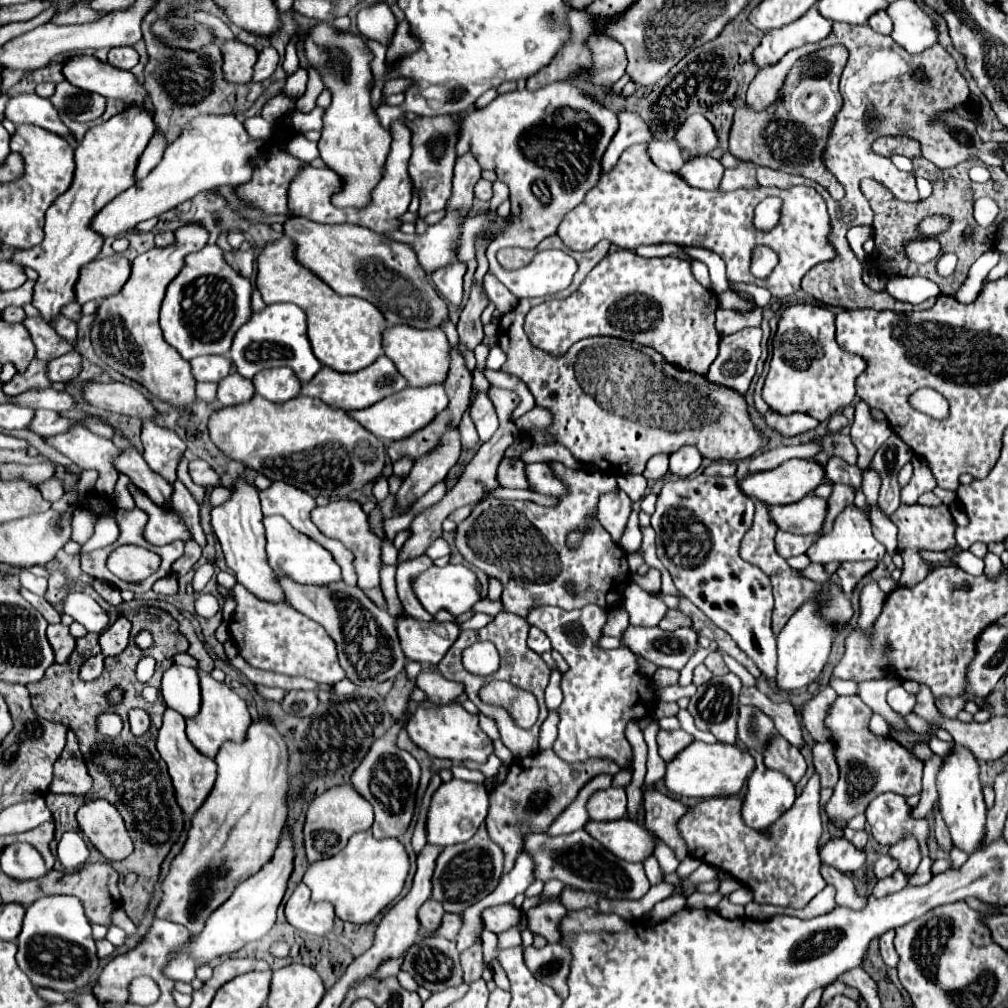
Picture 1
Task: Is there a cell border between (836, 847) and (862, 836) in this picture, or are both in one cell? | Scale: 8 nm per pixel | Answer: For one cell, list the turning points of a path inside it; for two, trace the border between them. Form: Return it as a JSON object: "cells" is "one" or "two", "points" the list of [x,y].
{"cells":"two","points":[[841,834],[848,841],[850,841],[850,843],[853,843],[858,849],[864,849]]}

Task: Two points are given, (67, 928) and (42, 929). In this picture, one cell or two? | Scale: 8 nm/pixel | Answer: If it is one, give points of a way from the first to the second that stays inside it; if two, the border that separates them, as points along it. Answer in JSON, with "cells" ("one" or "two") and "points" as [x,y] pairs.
{"cells":"one","points":[[54,928]]}

